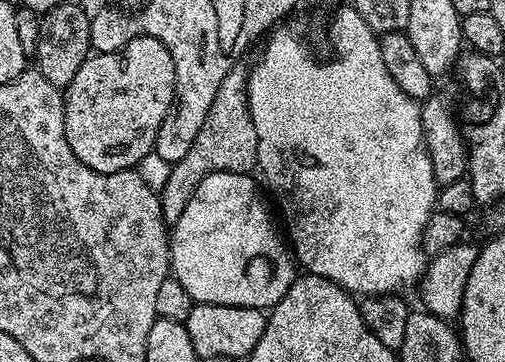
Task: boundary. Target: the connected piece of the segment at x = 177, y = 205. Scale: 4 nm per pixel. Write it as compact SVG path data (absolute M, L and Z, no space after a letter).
M236 66L221 78L221 86L217 86L217 94L213 98L213 106L209 106L209 114L205 114L205 123L201 131L189 146L185 158L181 158L171 166L171 173L163 188L158 189L161 202L161 214L168 226L173 226L185 206L189 206L189 198L193 198L193 190L201 186L201 182L209 174L218 172L241 172L251 174L256 171L257 130L253 130L253 118L249 110L247 97L248 69Z

